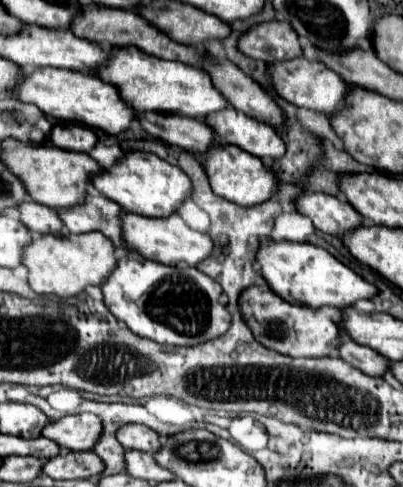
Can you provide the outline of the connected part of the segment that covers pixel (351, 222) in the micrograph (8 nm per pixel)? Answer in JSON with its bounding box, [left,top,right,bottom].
[298,192,364,236]

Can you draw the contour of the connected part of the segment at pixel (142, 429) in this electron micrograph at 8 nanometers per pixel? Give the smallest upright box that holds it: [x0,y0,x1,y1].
[116,424,160,454]

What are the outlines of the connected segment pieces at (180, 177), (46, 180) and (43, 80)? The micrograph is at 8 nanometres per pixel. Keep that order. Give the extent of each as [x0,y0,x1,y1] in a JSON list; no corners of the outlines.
[[94,152,194,218],[2,144,104,208],[16,68,136,136]]

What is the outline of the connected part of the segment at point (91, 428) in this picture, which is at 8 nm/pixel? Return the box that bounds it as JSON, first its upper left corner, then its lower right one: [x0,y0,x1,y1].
[42,414,100,450]

